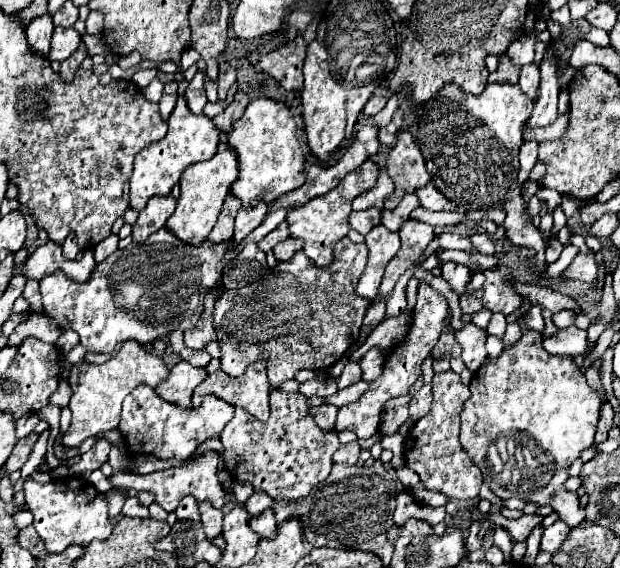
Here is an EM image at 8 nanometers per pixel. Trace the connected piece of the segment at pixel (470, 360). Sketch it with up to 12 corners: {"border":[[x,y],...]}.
{"border":[[467,323],[455,337],[465,367],[475,373],[487,359],[487,333]]}

